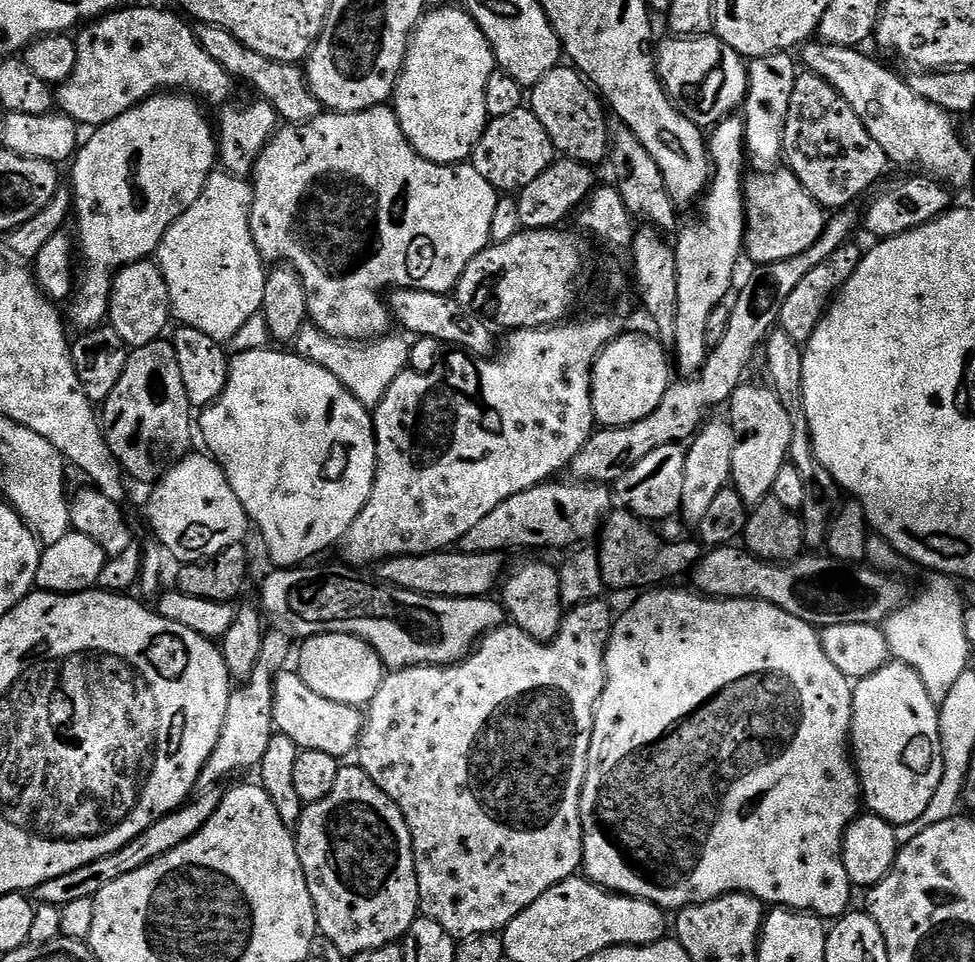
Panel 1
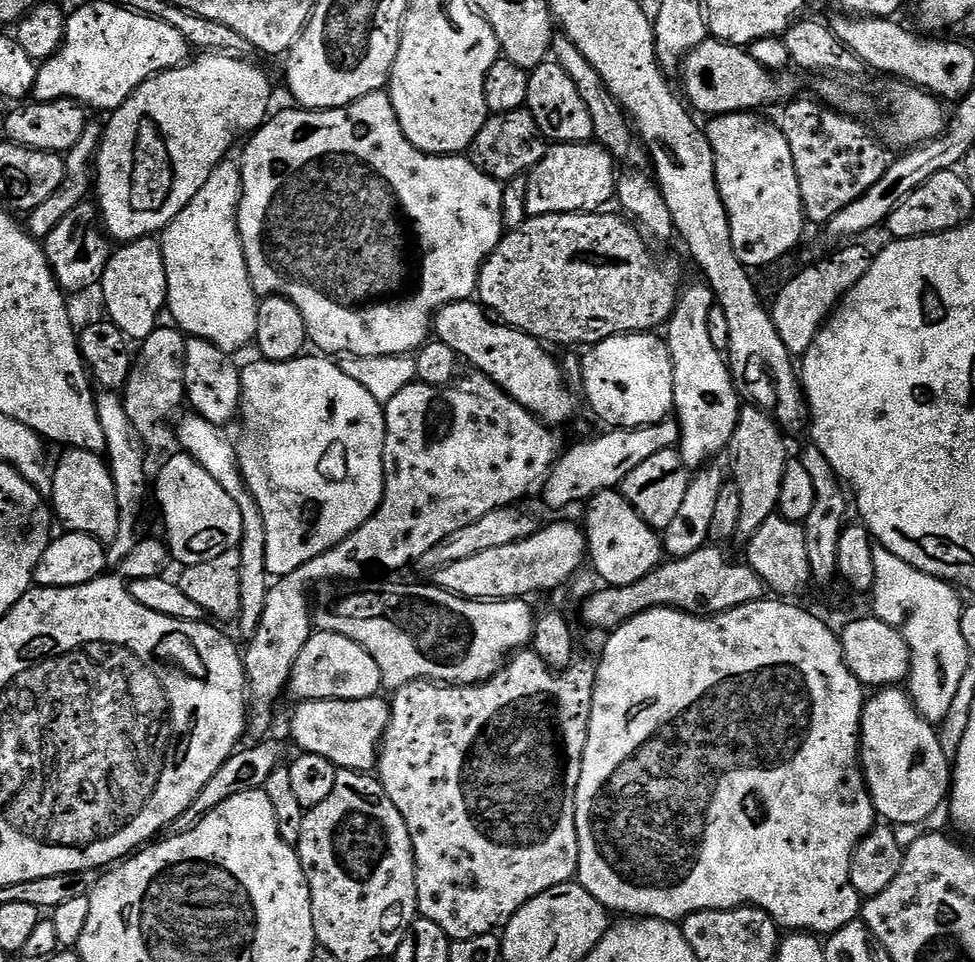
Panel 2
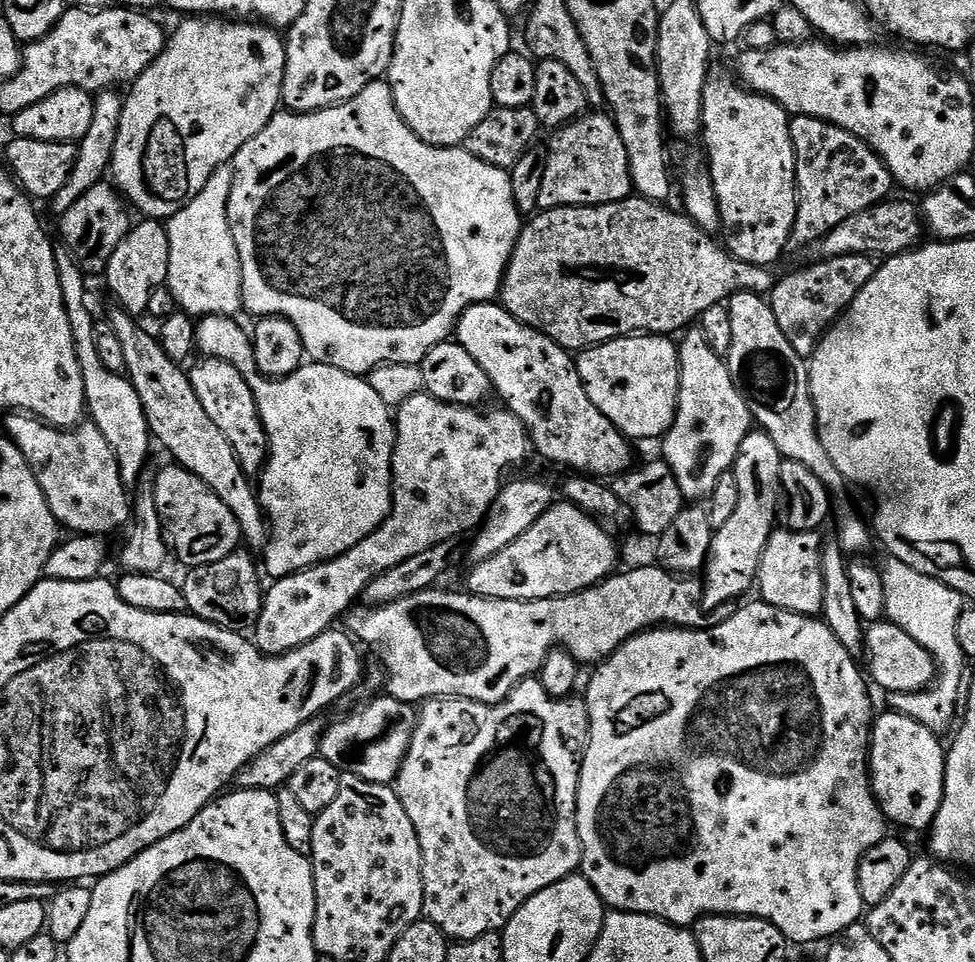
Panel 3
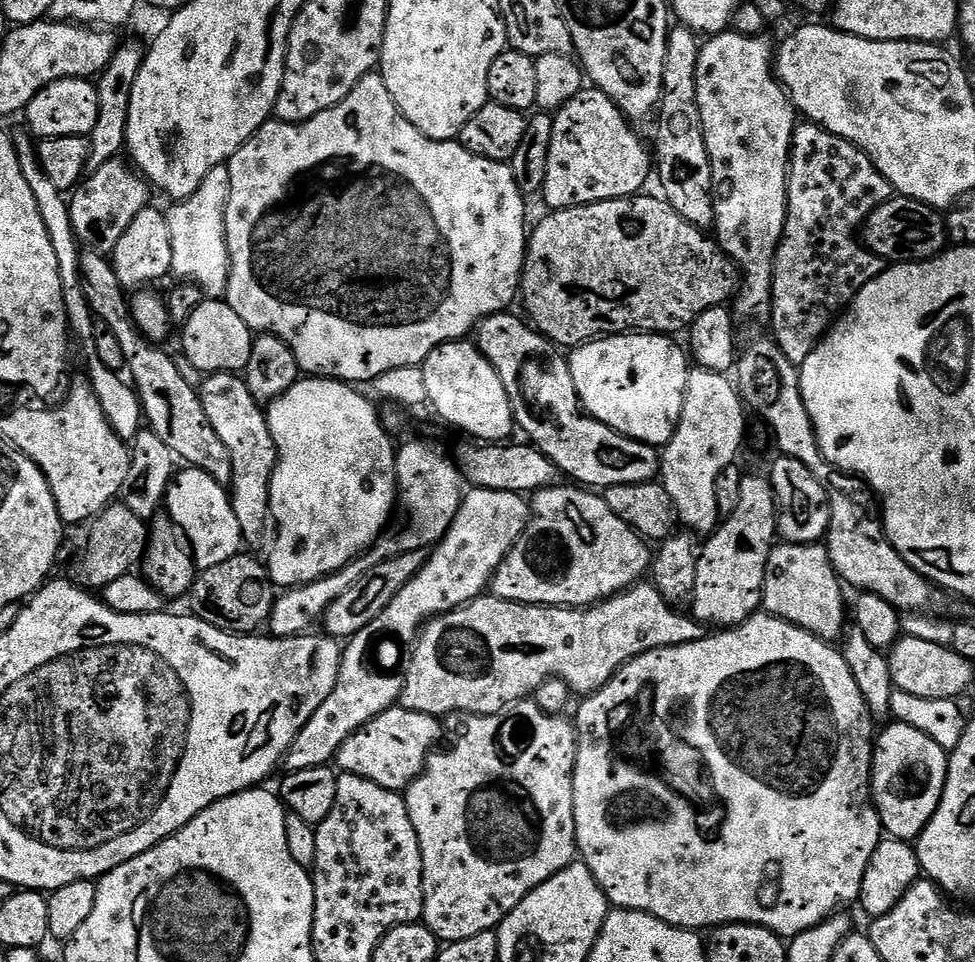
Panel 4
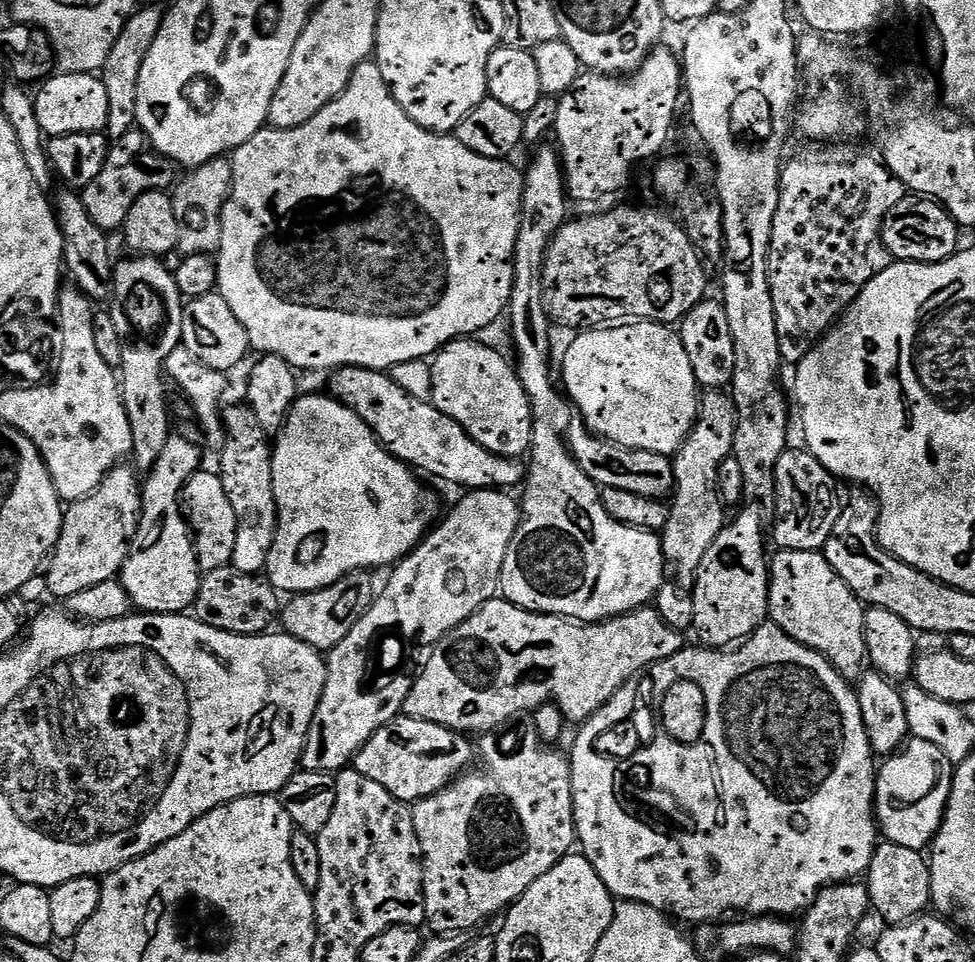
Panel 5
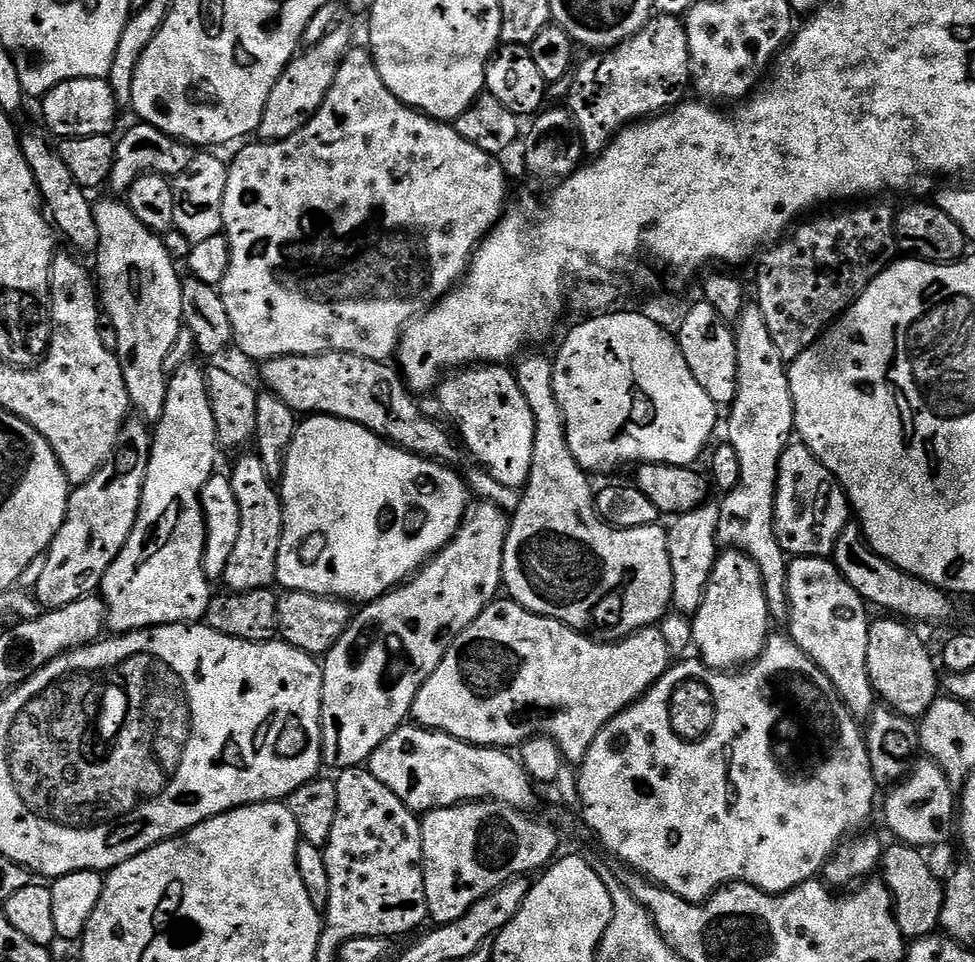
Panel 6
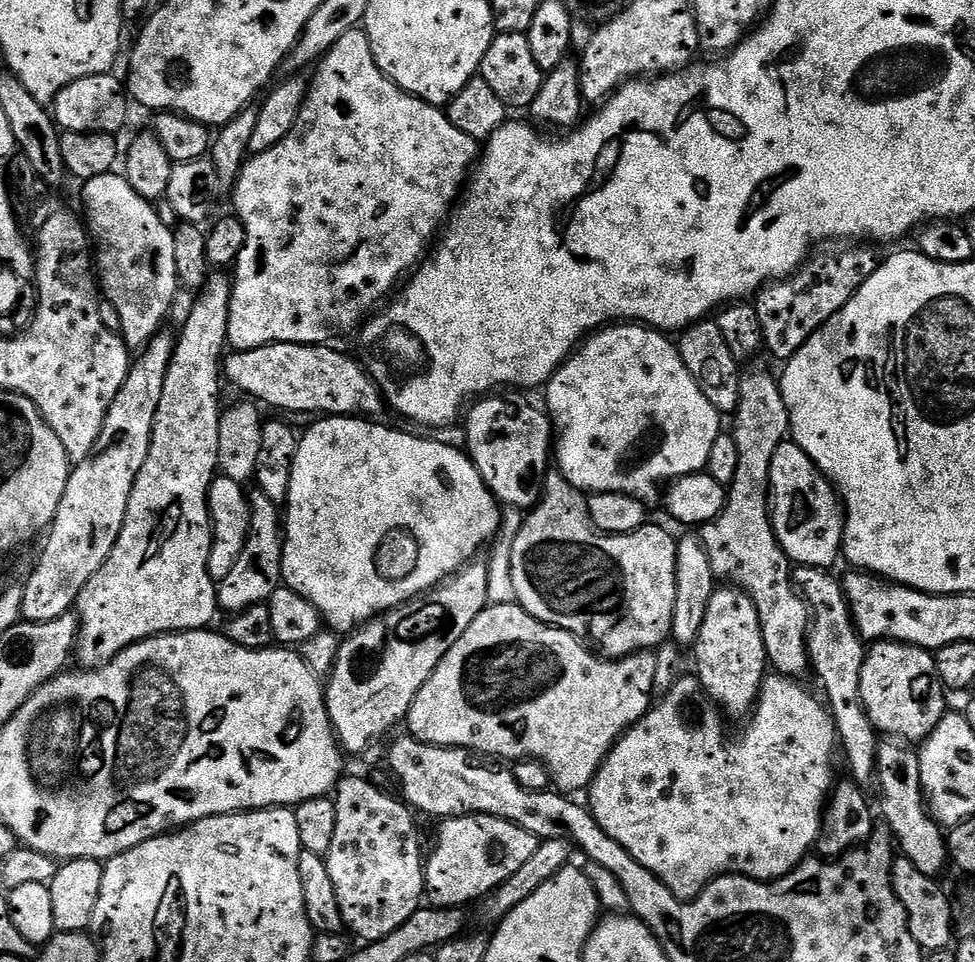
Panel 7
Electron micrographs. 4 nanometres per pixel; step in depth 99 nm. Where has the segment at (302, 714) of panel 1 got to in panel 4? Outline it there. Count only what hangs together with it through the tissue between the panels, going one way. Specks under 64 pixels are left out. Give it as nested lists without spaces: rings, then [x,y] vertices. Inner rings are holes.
[[[397,706],[386,710],[381,716],[374,718],[366,726],[359,728],[341,746],[339,754],[336,755],[335,763],[341,773],[361,776],[386,790],[403,793],[424,773],[424,767],[428,765],[429,756],[432,755],[434,749],[439,745],[436,743],[440,740],[440,728],[442,732],[442,724],[437,717],[415,712],[403,706]]]

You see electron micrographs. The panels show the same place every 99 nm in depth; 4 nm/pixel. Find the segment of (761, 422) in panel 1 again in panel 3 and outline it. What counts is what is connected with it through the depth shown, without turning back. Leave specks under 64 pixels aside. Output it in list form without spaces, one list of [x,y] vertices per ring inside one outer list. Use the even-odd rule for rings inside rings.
[[[759,430],[748,432],[738,450],[734,471],[738,478],[738,507],[726,526],[713,531],[708,561],[702,569],[704,607],[707,609],[731,600],[739,601],[751,588],[753,591],[762,550],[766,550],[770,534],[778,528],[782,457],[778,446],[774,446],[774,438]]]

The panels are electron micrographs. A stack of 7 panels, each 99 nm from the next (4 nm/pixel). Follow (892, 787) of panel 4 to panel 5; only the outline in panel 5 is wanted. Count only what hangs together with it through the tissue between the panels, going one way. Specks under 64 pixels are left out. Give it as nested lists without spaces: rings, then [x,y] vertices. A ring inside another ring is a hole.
[[[909,739],[896,753],[879,765],[876,774],[876,822],[883,839],[889,844],[907,846],[924,852],[940,833],[944,811],[952,793],[954,765],[925,740]]]

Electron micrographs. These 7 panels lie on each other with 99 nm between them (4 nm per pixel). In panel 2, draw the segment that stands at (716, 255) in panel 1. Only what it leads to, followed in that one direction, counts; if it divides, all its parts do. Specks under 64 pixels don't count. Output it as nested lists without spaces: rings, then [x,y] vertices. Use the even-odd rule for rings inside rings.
[[[707,283],[692,284],[681,291],[676,308],[666,325],[666,343],[672,359],[672,373],[674,374],[674,405],[675,419],[680,422],[680,442],[678,451],[682,462],[690,470],[699,470],[712,460],[720,451],[727,449],[732,442],[732,435],[740,417],[742,401],[737,393],[736,384],[732,380],[732,369],[729,368],[725,353],[714,346],[710,338],[710,310],[714,306],[712,289]]]

